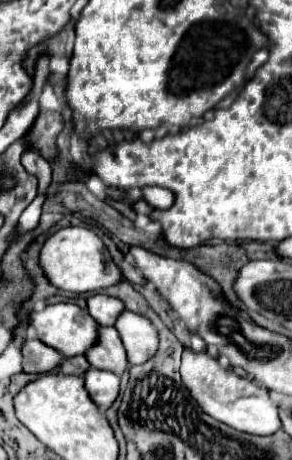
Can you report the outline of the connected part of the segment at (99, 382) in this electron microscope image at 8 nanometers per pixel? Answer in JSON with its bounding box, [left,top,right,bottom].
[84,369,120,409]

